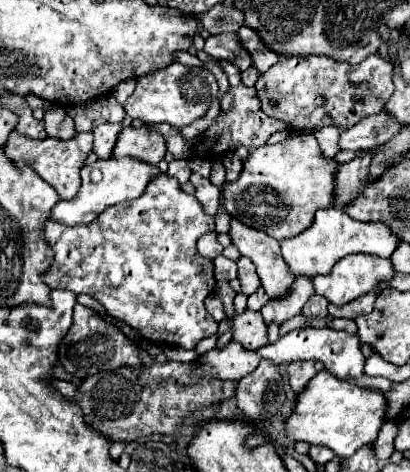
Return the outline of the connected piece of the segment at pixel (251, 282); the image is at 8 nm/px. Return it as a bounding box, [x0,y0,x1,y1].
[236,257,260,295]

